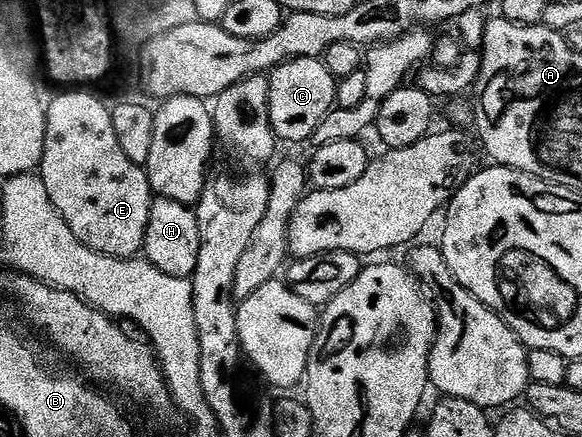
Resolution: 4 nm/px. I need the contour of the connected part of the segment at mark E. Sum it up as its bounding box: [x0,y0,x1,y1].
[40,89,155,259]

